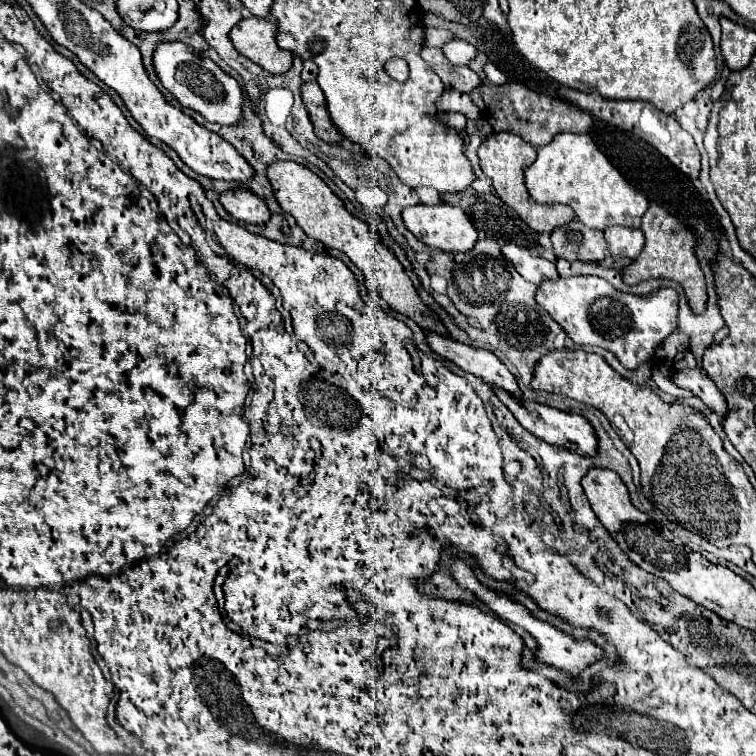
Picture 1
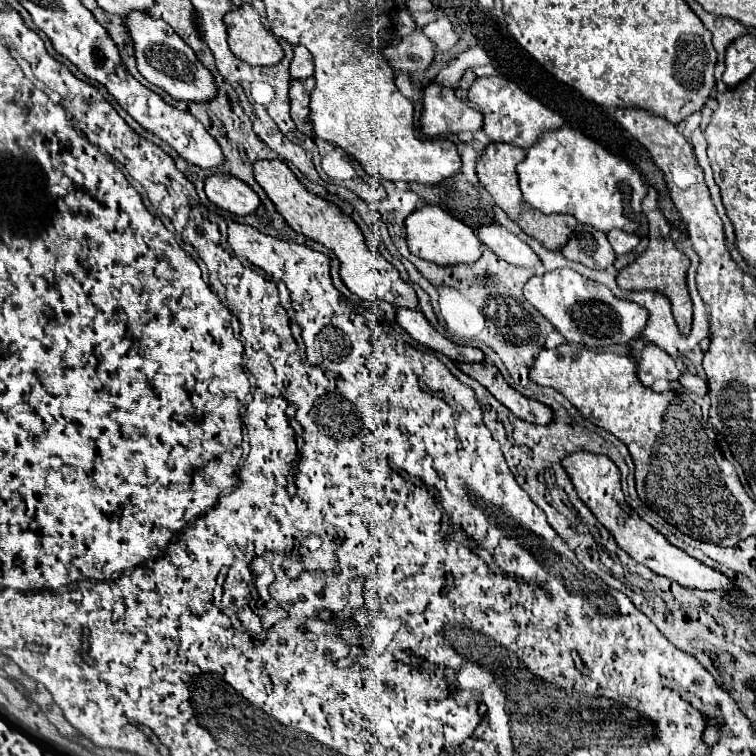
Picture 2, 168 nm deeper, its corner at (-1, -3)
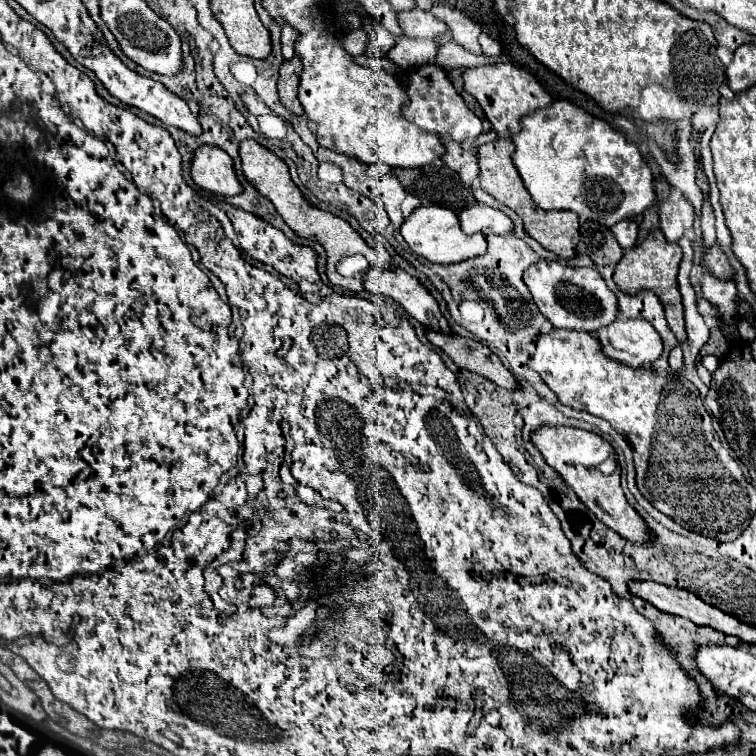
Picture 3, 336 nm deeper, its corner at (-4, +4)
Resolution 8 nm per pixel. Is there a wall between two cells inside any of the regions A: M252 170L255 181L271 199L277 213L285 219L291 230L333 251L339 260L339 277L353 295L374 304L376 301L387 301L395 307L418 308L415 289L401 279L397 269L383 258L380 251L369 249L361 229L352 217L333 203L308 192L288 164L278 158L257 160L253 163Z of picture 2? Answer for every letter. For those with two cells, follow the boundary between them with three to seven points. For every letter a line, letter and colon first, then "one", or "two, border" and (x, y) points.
A: one

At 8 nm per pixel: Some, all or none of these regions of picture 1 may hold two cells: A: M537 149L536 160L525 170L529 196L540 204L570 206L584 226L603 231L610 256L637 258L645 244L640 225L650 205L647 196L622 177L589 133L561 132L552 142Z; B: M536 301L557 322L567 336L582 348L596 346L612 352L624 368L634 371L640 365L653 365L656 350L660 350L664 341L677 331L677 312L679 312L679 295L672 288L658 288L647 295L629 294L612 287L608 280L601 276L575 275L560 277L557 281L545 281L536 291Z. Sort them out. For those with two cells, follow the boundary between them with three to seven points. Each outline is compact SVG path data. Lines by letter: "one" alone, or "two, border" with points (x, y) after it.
A: two, border (639, 229), (623, 225), (612, 225), (603, 231)
B: one

